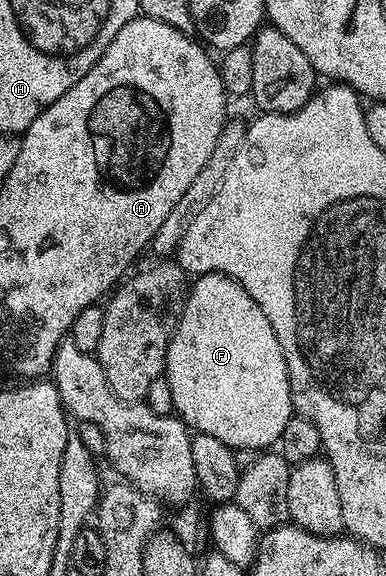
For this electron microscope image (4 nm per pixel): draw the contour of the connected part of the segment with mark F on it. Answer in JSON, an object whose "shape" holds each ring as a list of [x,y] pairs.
{"shape":[[[226,272],[201,274],[190,283],[183,314],[167,349],[165,377],[172,389],[174,413],[192,431],[217,436],[234,451],[253,448],[263,452],[274,447],[293,413],[289,372],[281,344],[277,344],[277,332],[273,332],[273,324],[269,324],[269,316],[261,312],[257,300]]]}

